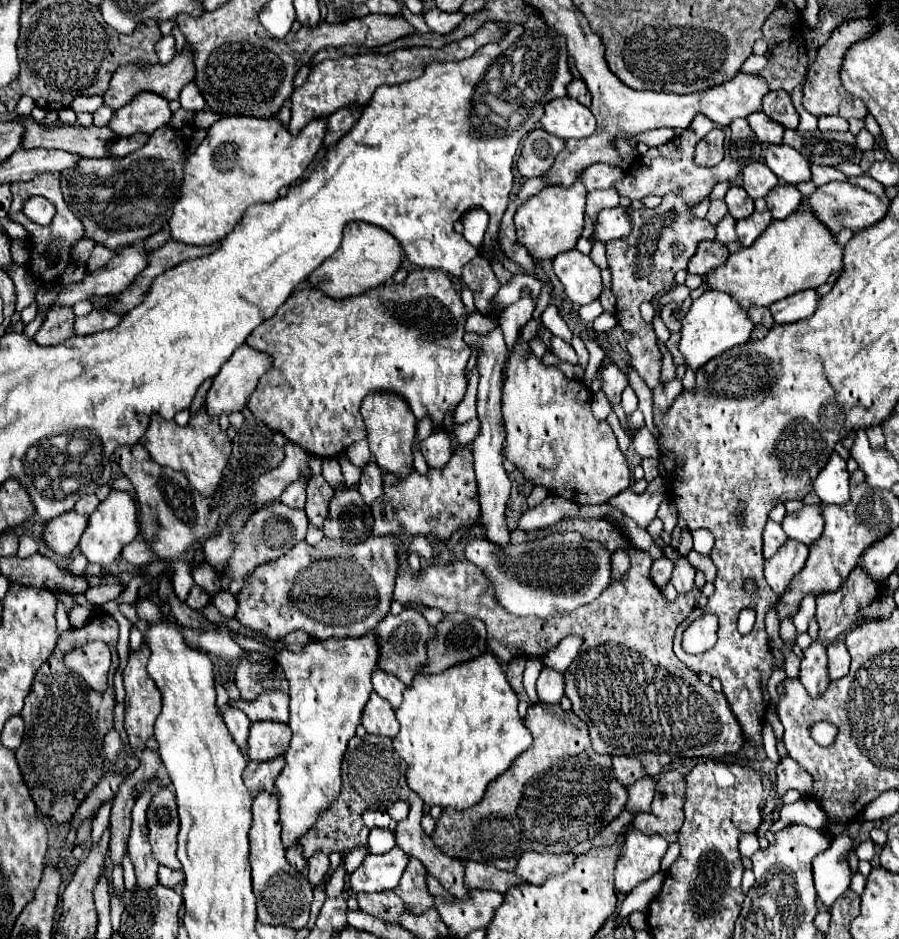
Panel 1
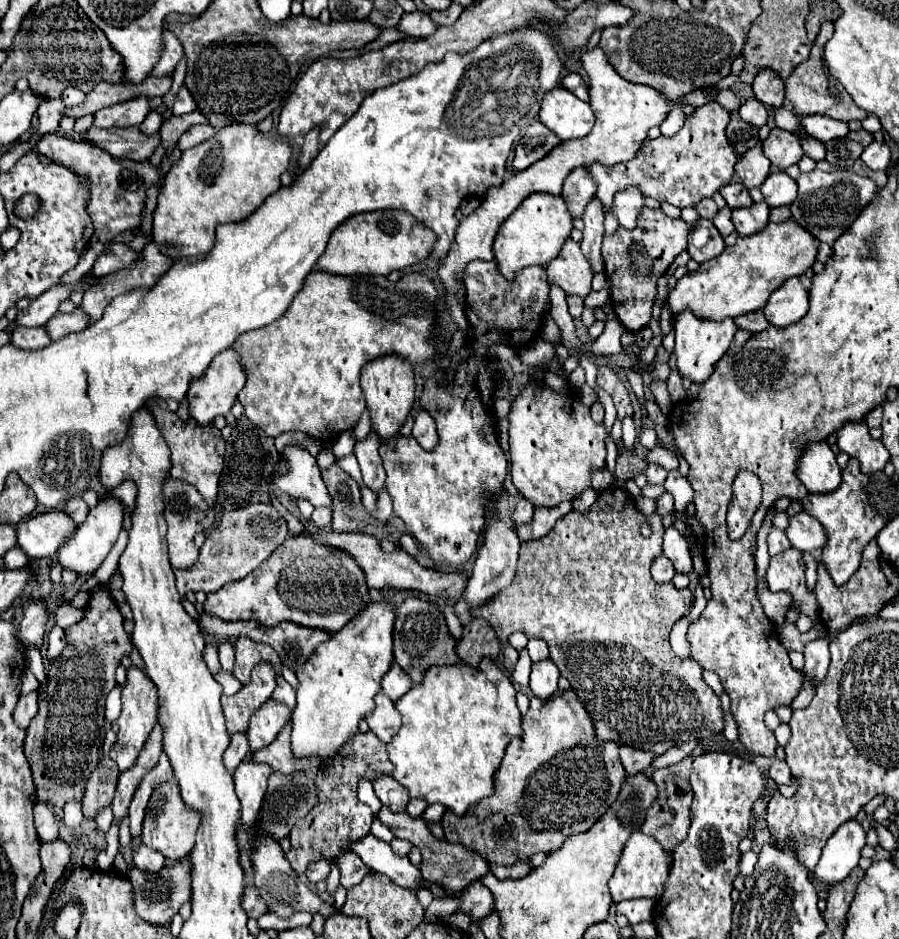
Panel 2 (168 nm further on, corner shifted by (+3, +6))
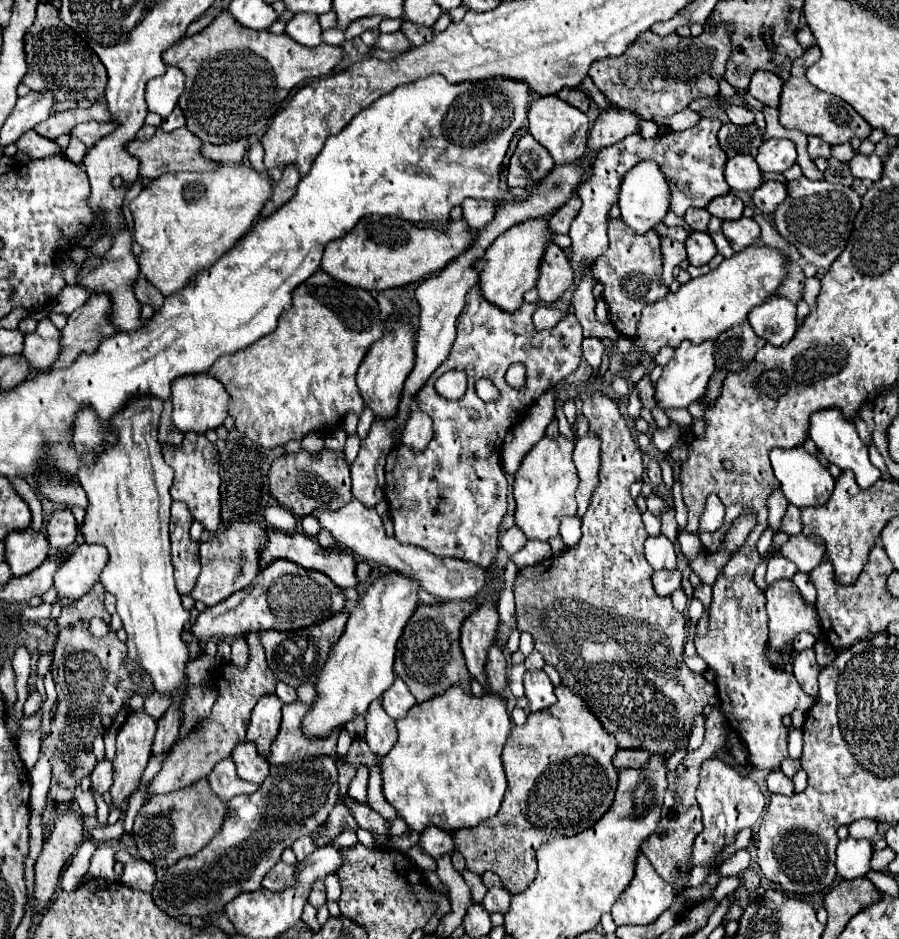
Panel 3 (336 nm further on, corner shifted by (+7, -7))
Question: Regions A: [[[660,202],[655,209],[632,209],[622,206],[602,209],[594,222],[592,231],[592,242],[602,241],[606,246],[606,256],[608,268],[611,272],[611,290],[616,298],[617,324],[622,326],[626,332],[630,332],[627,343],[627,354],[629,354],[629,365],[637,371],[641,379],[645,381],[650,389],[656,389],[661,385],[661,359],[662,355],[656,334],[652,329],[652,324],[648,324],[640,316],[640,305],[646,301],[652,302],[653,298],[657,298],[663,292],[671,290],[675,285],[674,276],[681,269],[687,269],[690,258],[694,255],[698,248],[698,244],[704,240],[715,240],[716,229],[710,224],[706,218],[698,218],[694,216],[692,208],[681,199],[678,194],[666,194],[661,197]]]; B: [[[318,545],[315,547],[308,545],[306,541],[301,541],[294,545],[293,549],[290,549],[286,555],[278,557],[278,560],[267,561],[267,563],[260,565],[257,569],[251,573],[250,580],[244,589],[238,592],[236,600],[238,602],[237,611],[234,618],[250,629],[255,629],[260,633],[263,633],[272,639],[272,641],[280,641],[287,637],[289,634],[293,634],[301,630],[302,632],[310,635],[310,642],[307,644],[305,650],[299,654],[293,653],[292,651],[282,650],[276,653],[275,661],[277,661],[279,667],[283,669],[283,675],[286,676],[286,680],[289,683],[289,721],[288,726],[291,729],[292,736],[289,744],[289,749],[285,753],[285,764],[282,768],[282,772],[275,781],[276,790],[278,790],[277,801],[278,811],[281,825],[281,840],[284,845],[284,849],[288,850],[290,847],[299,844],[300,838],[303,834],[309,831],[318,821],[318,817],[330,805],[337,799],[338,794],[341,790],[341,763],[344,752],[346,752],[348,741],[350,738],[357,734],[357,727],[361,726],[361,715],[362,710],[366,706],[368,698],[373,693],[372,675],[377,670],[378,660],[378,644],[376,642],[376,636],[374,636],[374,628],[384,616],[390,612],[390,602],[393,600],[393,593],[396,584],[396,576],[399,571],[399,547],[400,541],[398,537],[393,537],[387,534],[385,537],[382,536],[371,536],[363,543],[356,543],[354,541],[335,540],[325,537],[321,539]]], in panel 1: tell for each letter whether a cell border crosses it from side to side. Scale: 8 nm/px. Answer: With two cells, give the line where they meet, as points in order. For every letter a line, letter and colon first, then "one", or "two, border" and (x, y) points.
A: two, border (627, 208), (626, 213), (630, 222), (629, 233), (605, 243)
B: two, border (372, 632), (365, 632), (360, 636), (311, 640)

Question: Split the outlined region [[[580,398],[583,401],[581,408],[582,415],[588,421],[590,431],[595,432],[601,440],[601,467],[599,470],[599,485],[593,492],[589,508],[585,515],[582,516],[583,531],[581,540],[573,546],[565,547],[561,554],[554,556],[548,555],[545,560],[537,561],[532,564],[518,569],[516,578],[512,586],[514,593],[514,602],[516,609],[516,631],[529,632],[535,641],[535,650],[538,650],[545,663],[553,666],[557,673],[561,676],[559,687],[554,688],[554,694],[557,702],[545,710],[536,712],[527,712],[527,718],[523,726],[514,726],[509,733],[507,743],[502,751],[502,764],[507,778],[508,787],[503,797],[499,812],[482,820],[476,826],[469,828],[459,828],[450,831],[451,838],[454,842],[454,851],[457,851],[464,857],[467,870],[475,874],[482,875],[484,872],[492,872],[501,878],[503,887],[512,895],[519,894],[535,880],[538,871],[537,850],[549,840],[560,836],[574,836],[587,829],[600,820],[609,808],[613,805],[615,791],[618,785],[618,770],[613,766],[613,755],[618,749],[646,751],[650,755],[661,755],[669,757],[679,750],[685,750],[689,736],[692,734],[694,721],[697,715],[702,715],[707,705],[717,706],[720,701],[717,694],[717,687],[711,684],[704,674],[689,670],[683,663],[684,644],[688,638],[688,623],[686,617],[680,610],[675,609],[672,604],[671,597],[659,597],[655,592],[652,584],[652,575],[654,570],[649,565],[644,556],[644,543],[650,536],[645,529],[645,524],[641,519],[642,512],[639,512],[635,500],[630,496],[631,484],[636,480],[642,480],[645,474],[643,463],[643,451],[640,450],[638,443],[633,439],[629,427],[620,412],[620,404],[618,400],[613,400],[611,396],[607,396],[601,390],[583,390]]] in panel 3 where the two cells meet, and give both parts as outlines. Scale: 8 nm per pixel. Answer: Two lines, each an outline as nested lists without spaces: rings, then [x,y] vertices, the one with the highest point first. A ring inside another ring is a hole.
[[[583,390],[580,398],[583,401],[581,413],[588,421],[590,431],[595,432],[601,440],[599,485],[597,485],[595,492],[593,492],[589,508],[587,508],[585,515],[582,516],[583,531],[581,540],[573,546],[565,547],[565,550],[557,556],[548,555],[545,560],[541,559],[537,561],[537,564],[518,569],[512,586],[516,609],[516,631],[519,631],[519,633],[529,632],[531,634],[535,641],[534,649],[543,655],[543,659],[545,659],[545,663],[548,666],[553,666],[557,670],[557,673],[561,676],[561,683],[567,686],[576,696],[579,696],[580,699],[583,699],[588,710],[597,717],[600,725],[603,726],[604,731],[607,731],[608,735],[613,735],[616,738],[618,749],[646,751],[650,755],[661,755],[667,758],[675,754],[675,752],[679,752],[679,750],[686,749],[696,716],[702,715],[707,705],[719,705],[717,687],[715,684],[711,684],[705,678],[704,674],[689,670],[683,663],[683,646],[688,638],[686,617],[683,616],[684,614],[680,610],[673,607],[671,597],[659,597],[653,588],[652,575],[654,570],[644,556],[644,543],[650,535],[647,533],[645,524],[643,524],[643,520],[641,519],[642,512],[639,512],[635,500],[629,494],[631,484],[636,480],[642,480],[642,476],[645,474],[644,463],[642,461],[644,452],[640,450],[638,443],[633,439],[629,427],[627,427],[625,419],[620,412],[618,400],[613,400],[611,396],[607,396],[601,390]]]
[[[563,683],[554,688],[557,702],[545,710],[527,712],[523,726],[514,726],[502,751],[502,764],[508,787],[499,812],[476,826],[450,831],[454,851],[464,857],[467,870],[482,875],[492,872],[501,878],[503,887],[512,895],[519,894],[535,880],[538,871],[537,850],[549,840],[560,836],[574,836],[600,820],[613,805],[618,785],[618,770],[613,766],[613,755],[618,744],[608,735],[597,717],[590,712],[579,696]]]

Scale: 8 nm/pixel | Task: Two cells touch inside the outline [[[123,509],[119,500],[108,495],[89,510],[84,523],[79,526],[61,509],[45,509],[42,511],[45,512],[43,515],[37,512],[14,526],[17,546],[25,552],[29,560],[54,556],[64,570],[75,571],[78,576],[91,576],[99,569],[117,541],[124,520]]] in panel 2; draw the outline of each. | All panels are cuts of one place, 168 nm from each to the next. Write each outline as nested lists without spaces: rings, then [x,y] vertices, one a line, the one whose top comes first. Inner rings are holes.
[[[108,495],[104,500],[99,500],[97,506],[89,510],[84,523],[76,526],[74,535],[67,539],[57,551],[55,559],[60,563],[61,567],[64,570],[75,571],[78,576],[91,576],[95,573],[111,551],[111,547],[115,545],[119,531],[122,530],[123,509],[120,501],[112,498],[111,495]]]
[[[45,509],[24,519],[14,526],[17,546],[29,560],[56,556],[59,548],[70,539],[76,531],[76,525],[69,515],[61,509]]]

